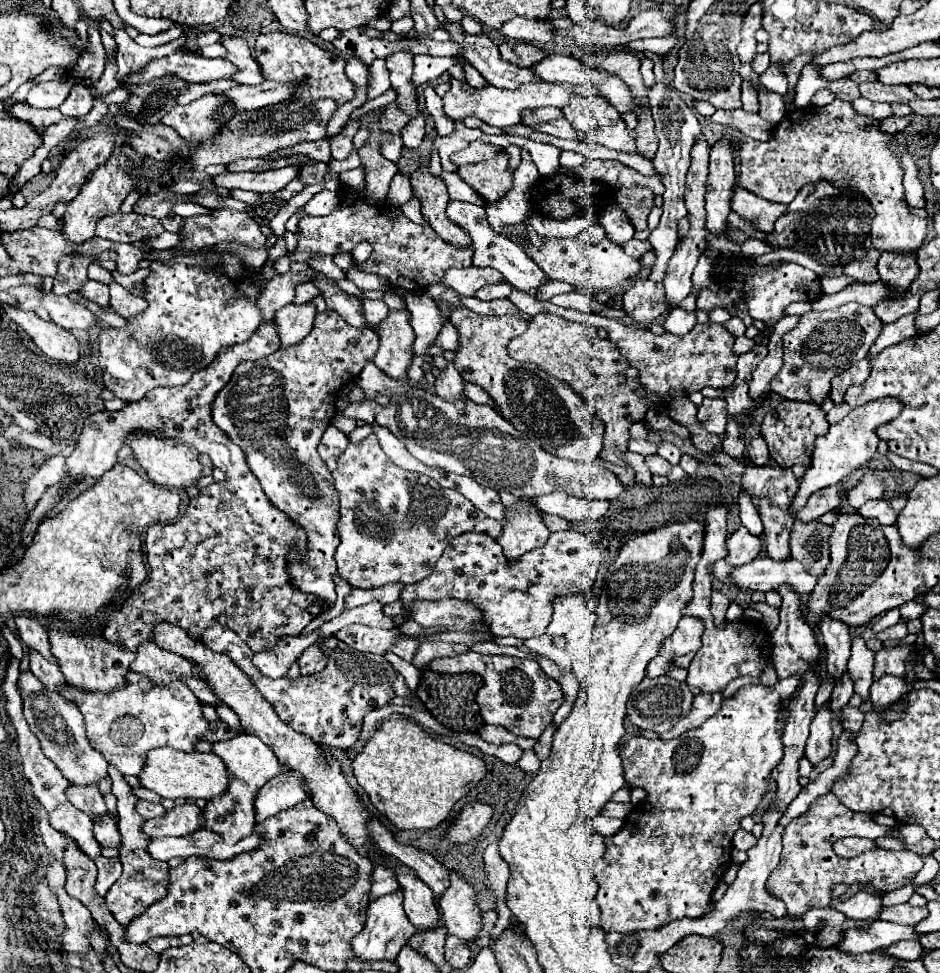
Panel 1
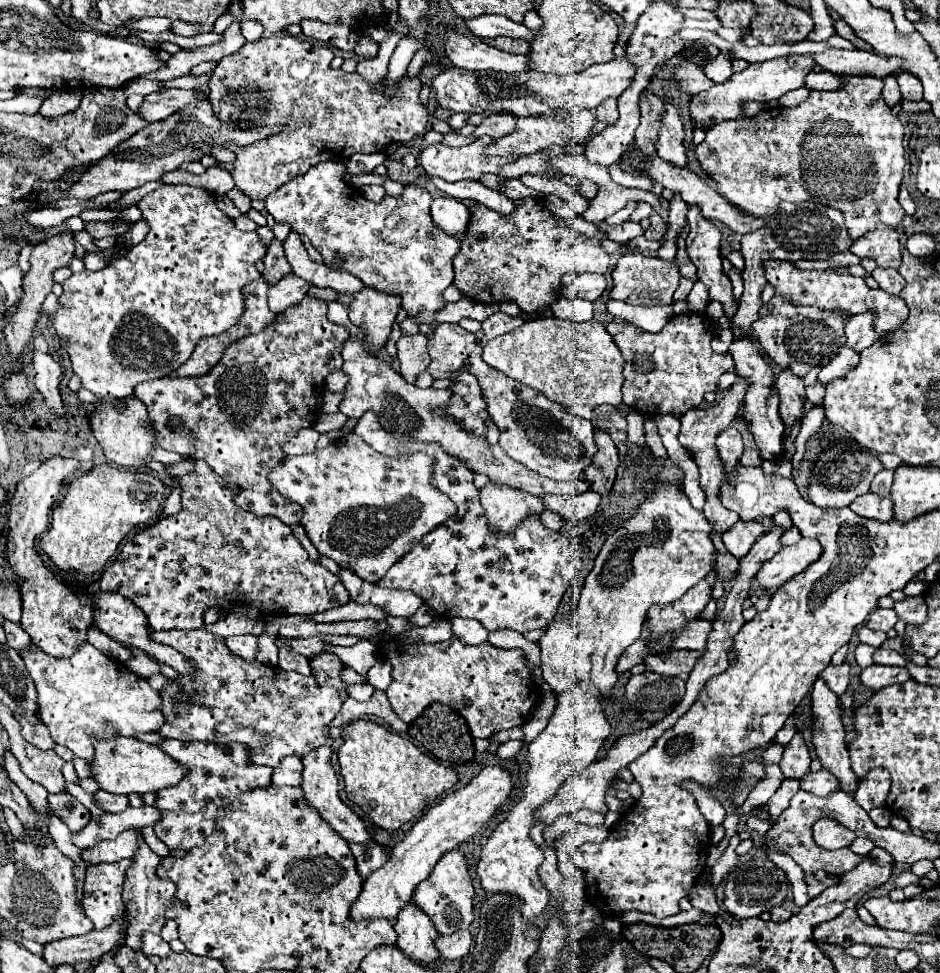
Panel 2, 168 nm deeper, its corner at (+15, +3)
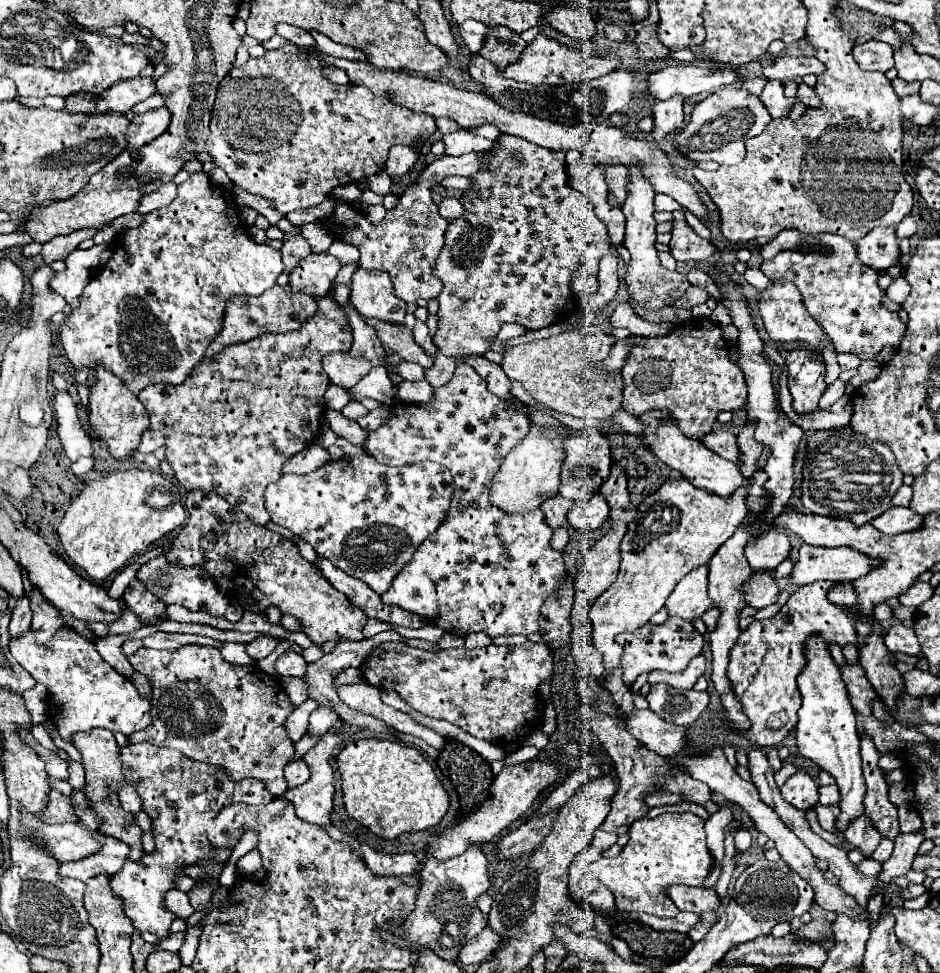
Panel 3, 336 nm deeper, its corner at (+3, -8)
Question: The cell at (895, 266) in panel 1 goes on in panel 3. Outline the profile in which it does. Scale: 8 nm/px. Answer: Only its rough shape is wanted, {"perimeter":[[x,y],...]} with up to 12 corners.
{"perimeter":[[891,226],[855,242],[859,260],[887,270],[901,260]]}

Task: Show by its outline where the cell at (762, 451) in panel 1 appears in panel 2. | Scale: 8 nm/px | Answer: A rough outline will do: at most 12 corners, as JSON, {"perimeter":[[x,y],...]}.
{"perimeter":[[733,427],[717,437],[717,449],[733,479],[743,455],[741,433]]}

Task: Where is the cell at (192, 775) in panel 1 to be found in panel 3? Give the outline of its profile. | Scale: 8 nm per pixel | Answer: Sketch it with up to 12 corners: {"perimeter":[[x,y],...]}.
{"perimeter":[[109,730],[75,732],[85,796],[97,802],[121,782]]}

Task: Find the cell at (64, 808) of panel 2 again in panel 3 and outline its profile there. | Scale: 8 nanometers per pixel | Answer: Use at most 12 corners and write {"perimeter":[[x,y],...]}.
{"perimeter":[[51,790],[43,810],[47,824],[75,822],[67,796]]}

